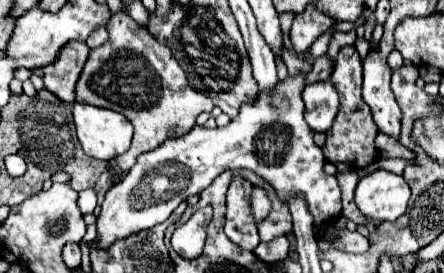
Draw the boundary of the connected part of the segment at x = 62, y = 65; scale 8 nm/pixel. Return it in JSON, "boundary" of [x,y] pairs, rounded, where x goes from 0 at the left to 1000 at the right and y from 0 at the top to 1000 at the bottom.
{"boundary":[[[153,154],[149,168],[140,168],[140,183],[131,190],[131,212],[117,234],[77,249],[72,271],[95,278],[99,315],[113,337],[122,337],[140,374],[164,385],[167,337],[171,337],[167,322],[198,198],[203,183],[189,154]]]}

